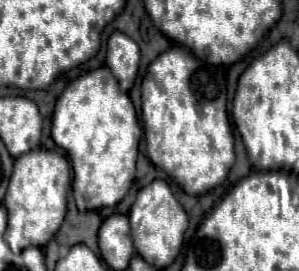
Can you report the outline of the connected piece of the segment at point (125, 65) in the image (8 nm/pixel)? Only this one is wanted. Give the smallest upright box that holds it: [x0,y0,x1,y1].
[106,31,140,91]

